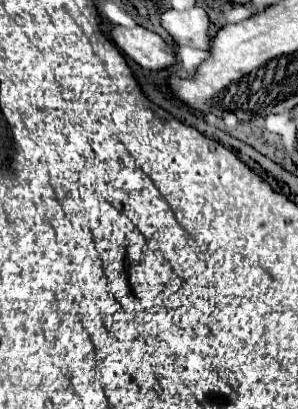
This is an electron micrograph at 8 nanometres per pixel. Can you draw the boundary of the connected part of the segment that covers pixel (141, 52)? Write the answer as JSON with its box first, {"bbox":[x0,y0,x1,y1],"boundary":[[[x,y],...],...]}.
{"bbox":[110,25,176,73],"boundary":[[[114,25],[110,29],[110,37],[128,57],[132,57],[146,71],[158,73],[176,65],[174,49],[160,35],[144,27],[128,29]]]}

